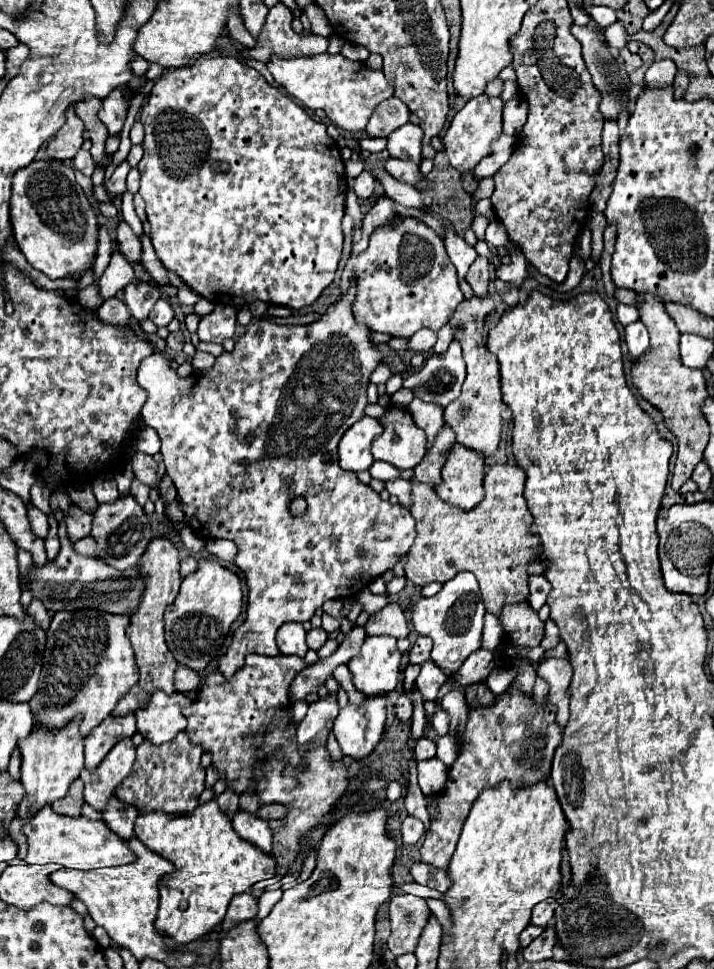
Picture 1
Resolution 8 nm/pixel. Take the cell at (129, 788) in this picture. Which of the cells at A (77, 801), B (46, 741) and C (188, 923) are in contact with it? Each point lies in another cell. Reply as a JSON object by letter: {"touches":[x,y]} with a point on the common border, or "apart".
{"A":"apart","B":"apart","C":{"touches":[168,812]}}

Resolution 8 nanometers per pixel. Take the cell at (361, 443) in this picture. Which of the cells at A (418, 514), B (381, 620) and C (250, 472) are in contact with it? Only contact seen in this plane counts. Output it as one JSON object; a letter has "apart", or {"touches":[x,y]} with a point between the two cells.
{"A":"apart","B":"apart","C":{"touches":[338,445]}}

